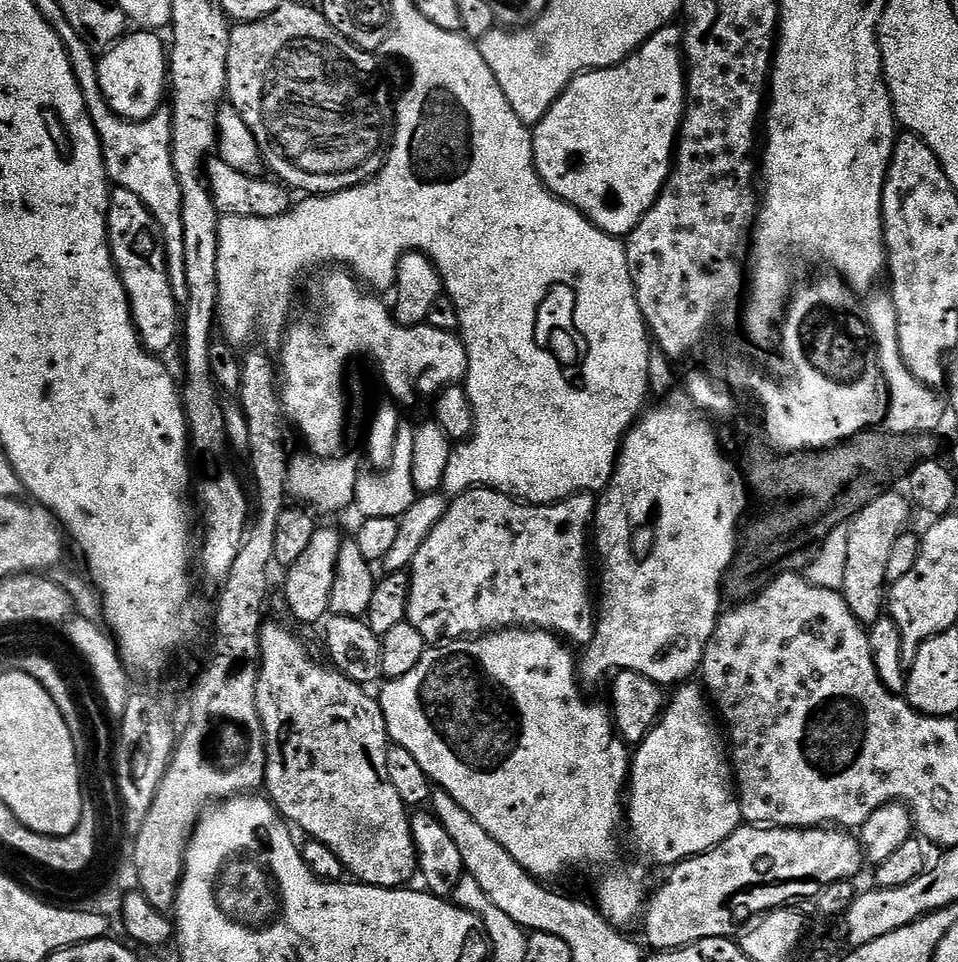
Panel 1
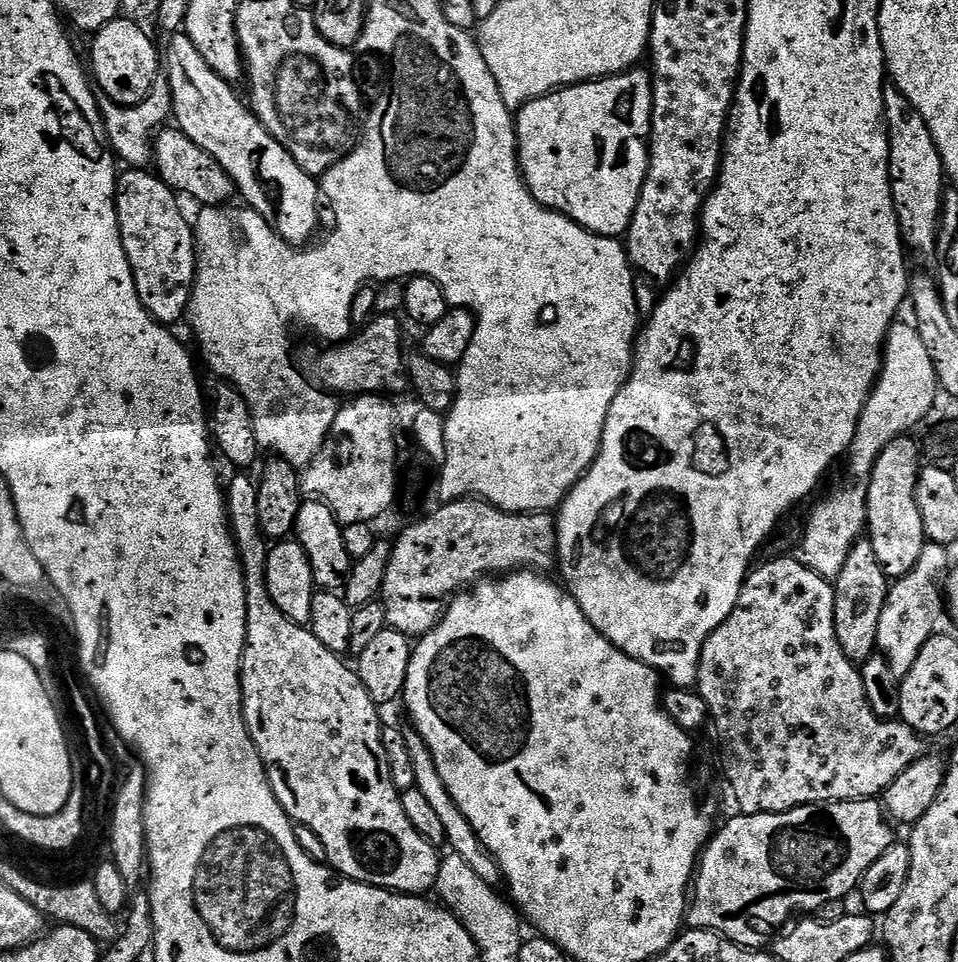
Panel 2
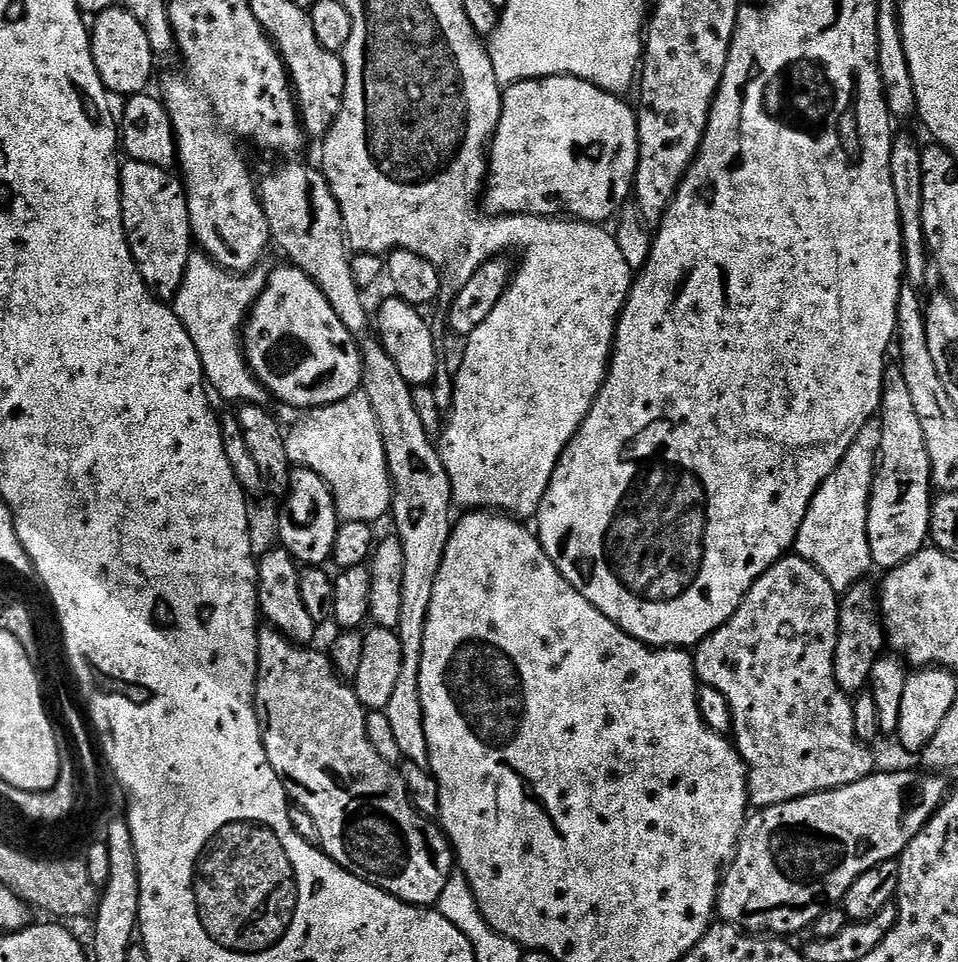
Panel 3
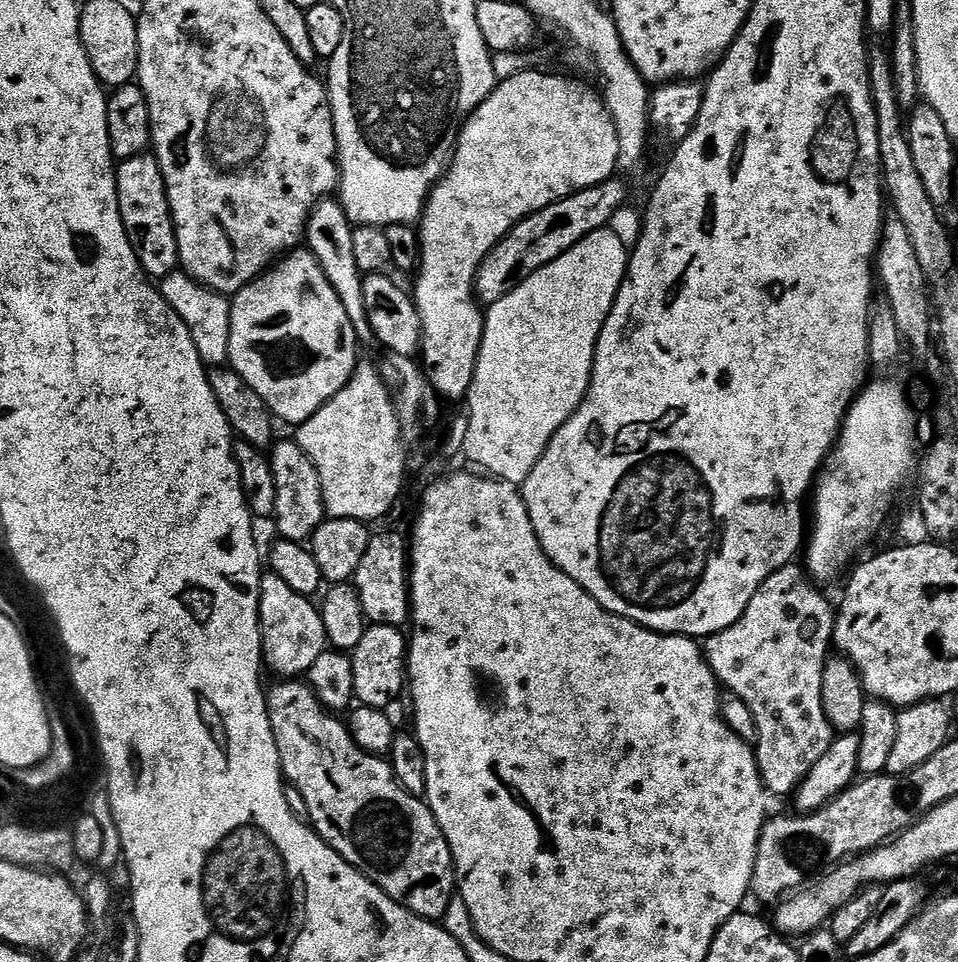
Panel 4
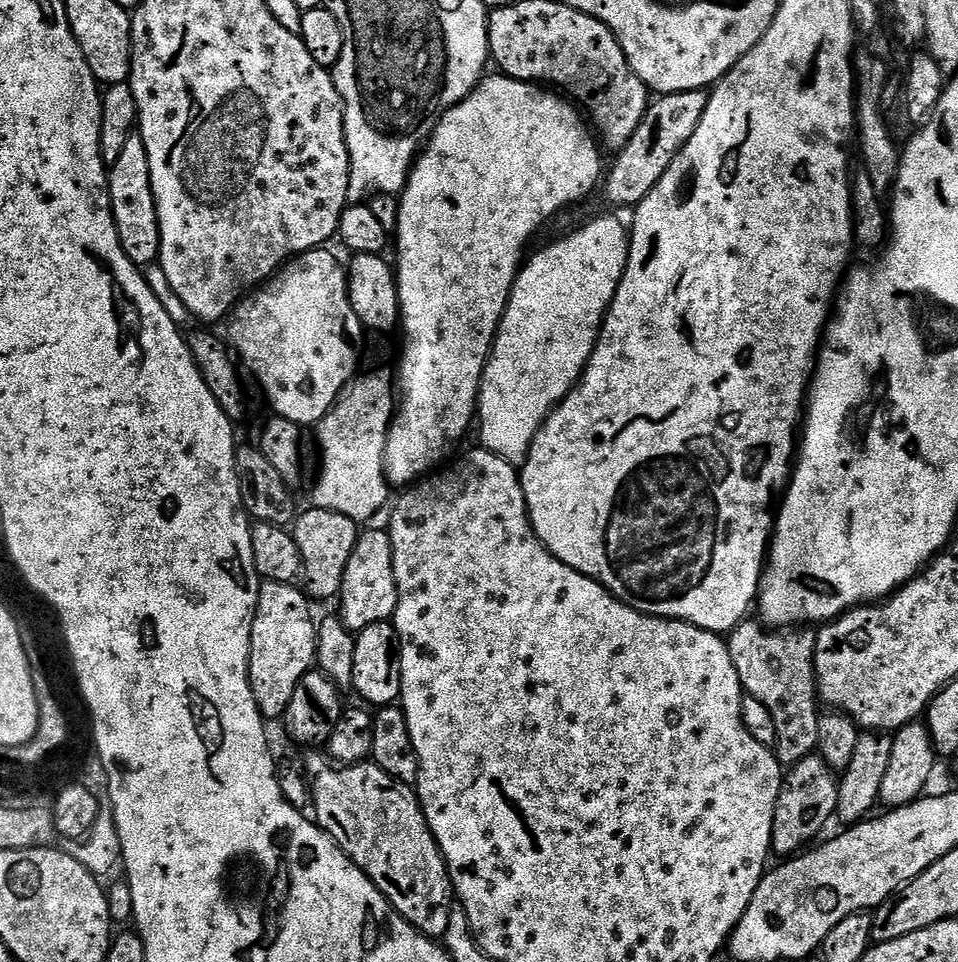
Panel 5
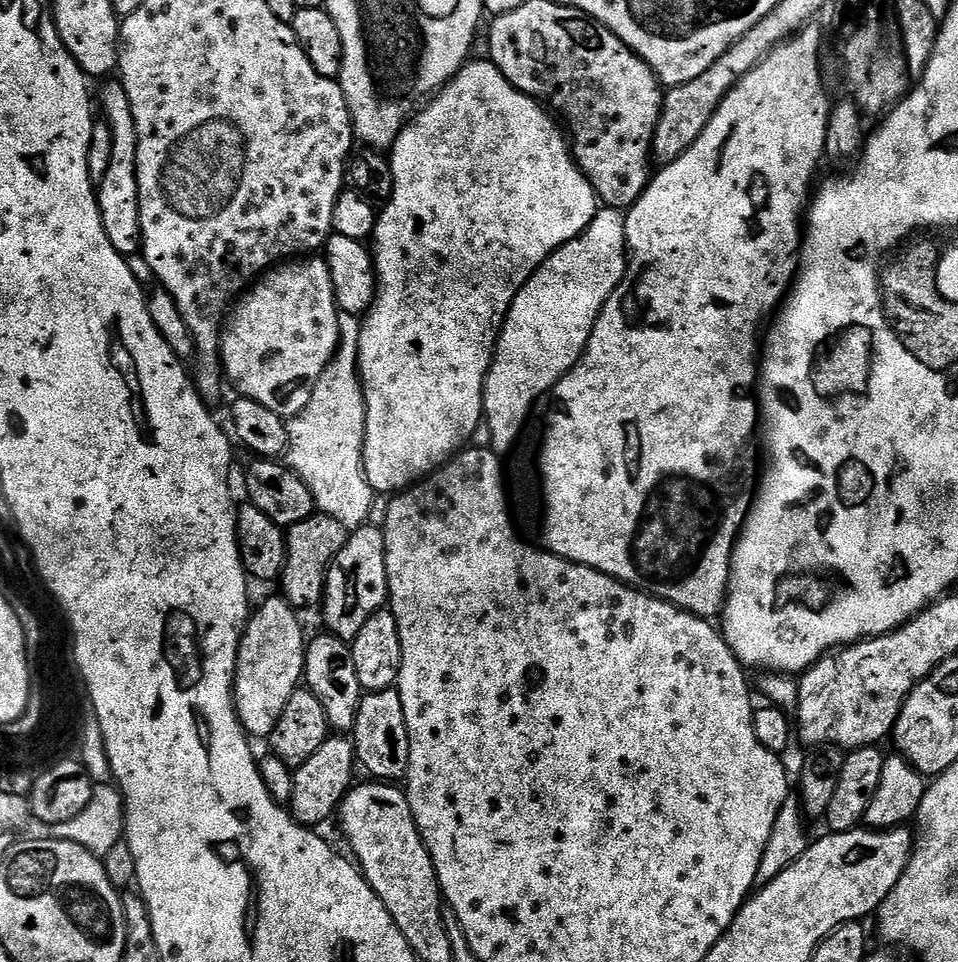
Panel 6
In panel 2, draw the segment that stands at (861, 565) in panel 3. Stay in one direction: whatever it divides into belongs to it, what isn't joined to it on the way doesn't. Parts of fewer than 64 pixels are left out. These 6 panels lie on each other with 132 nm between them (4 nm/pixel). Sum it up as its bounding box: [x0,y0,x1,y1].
[798,320,941,578]

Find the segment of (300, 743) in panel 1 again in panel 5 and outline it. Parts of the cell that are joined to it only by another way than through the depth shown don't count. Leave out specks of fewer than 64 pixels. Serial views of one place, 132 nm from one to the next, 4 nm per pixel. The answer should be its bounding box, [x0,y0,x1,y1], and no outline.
[306,754,454,938]

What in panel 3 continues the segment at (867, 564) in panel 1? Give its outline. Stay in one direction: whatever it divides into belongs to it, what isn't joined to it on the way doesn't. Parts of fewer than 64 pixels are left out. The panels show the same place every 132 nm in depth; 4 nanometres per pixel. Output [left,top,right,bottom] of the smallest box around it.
[834,582,886,694]

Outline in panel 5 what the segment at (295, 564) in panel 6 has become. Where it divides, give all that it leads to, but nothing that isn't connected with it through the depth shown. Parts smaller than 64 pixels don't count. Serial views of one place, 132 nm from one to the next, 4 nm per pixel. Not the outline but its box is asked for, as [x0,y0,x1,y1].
[290,506,358,601]

